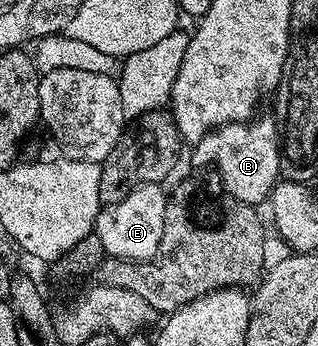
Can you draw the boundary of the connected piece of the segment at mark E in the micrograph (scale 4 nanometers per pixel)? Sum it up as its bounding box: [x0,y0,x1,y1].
[93,183,167,261]

